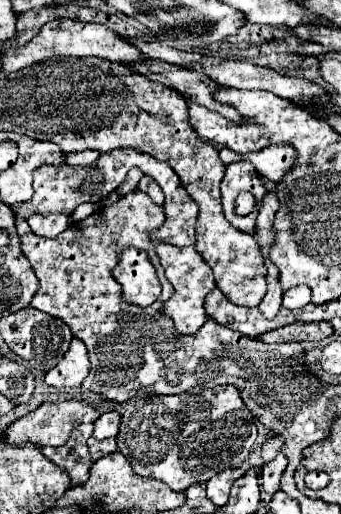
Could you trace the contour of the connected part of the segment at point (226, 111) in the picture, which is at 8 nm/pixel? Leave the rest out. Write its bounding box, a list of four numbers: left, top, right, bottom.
[132,61,242,123]

